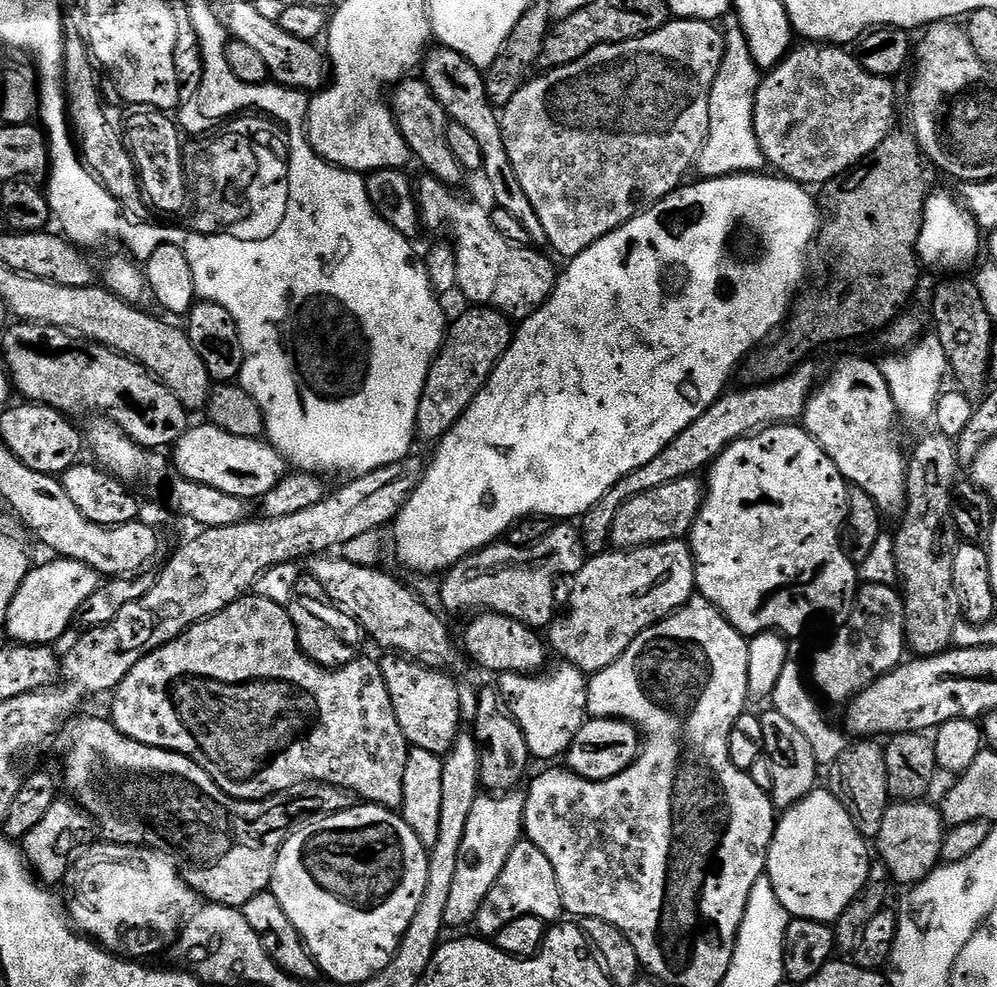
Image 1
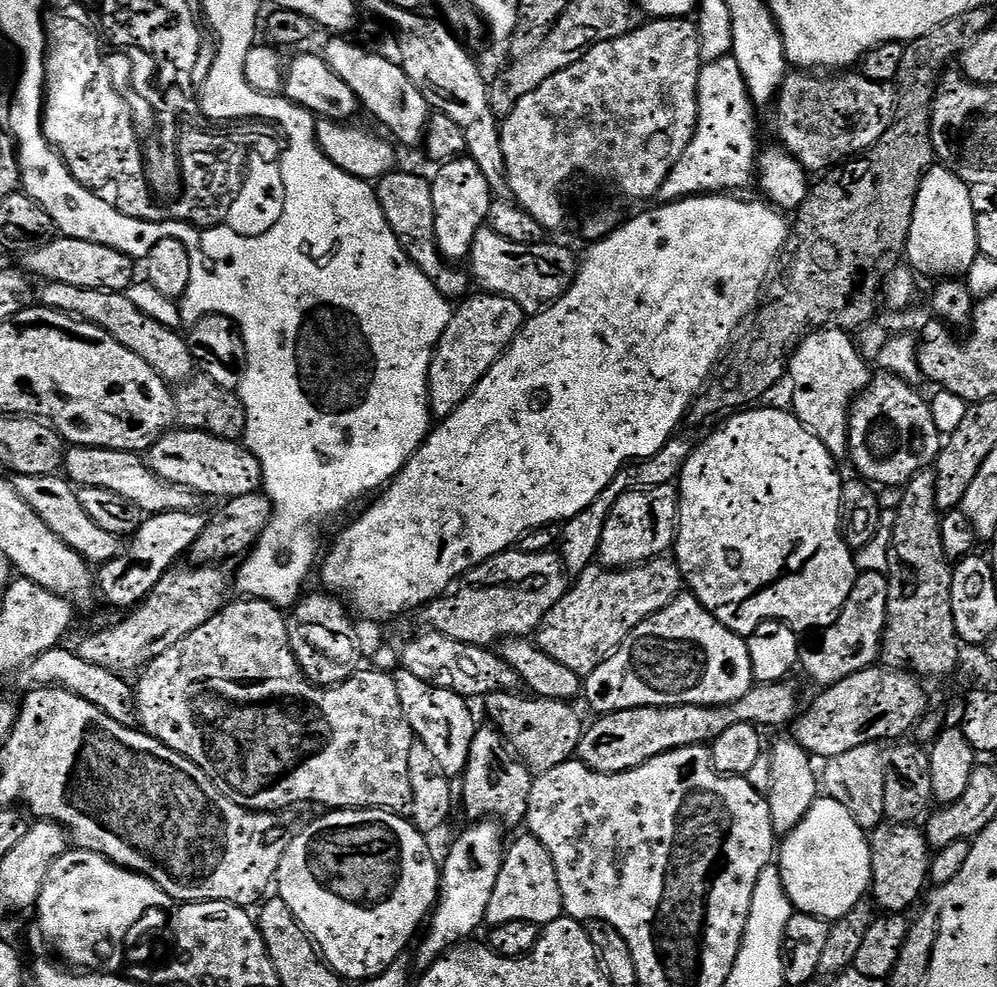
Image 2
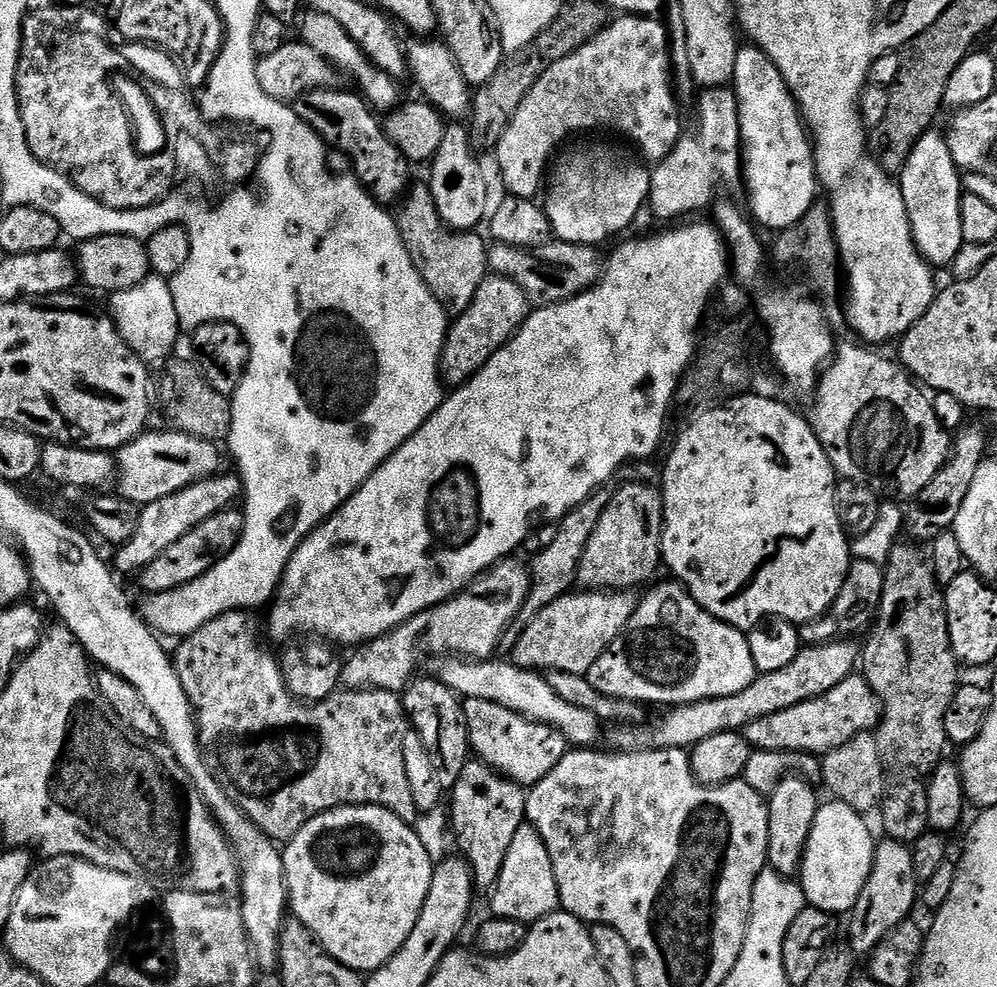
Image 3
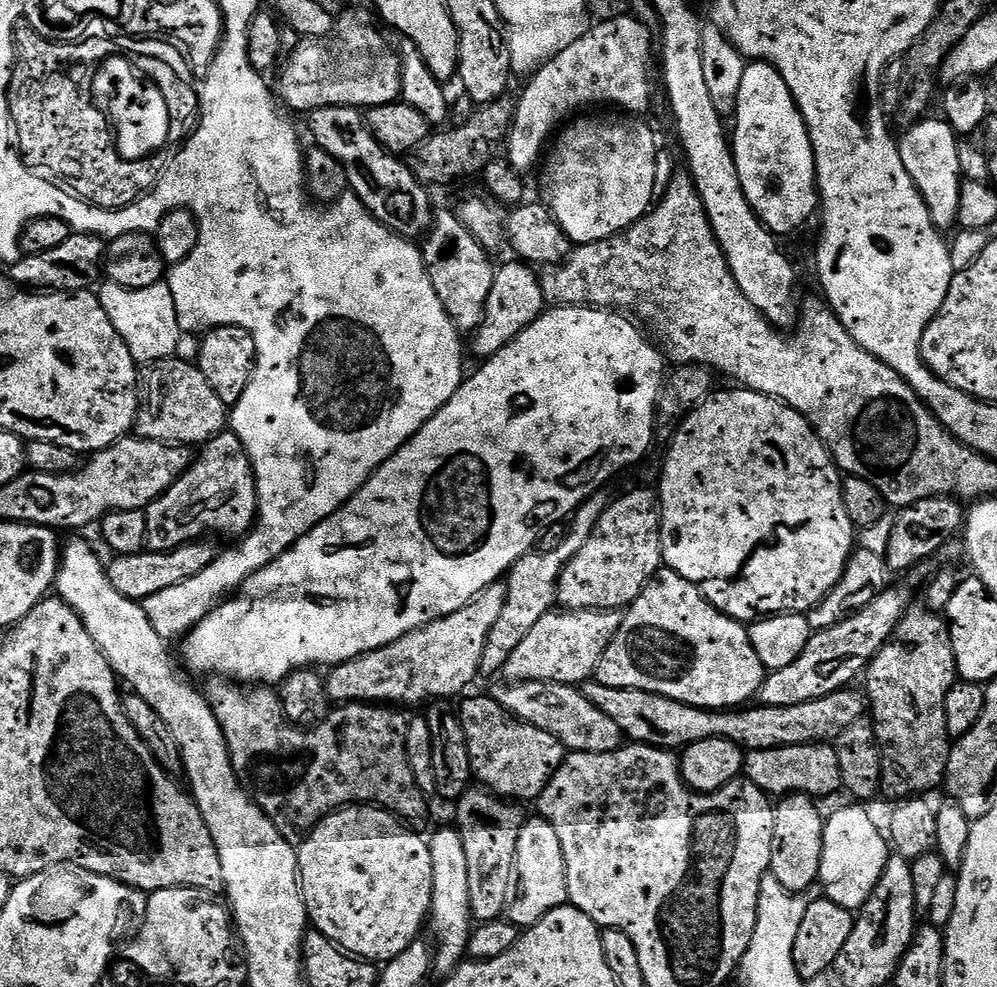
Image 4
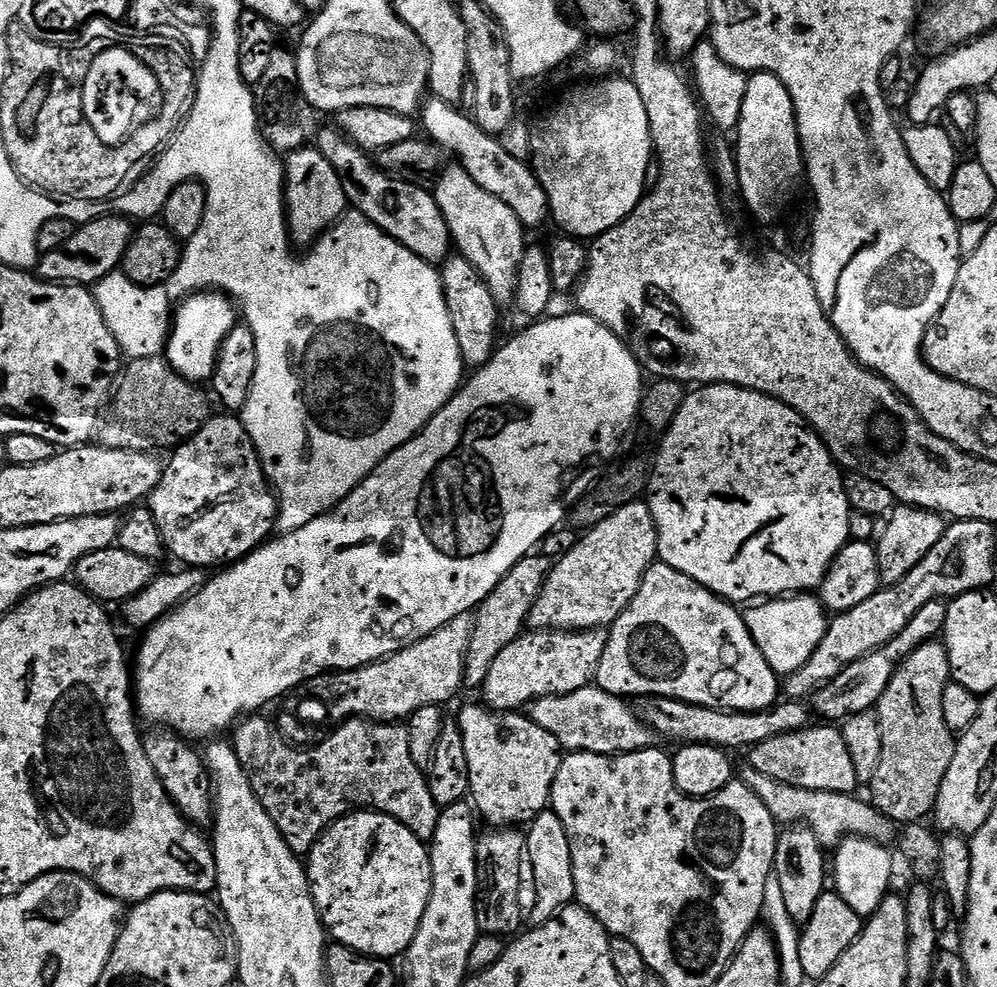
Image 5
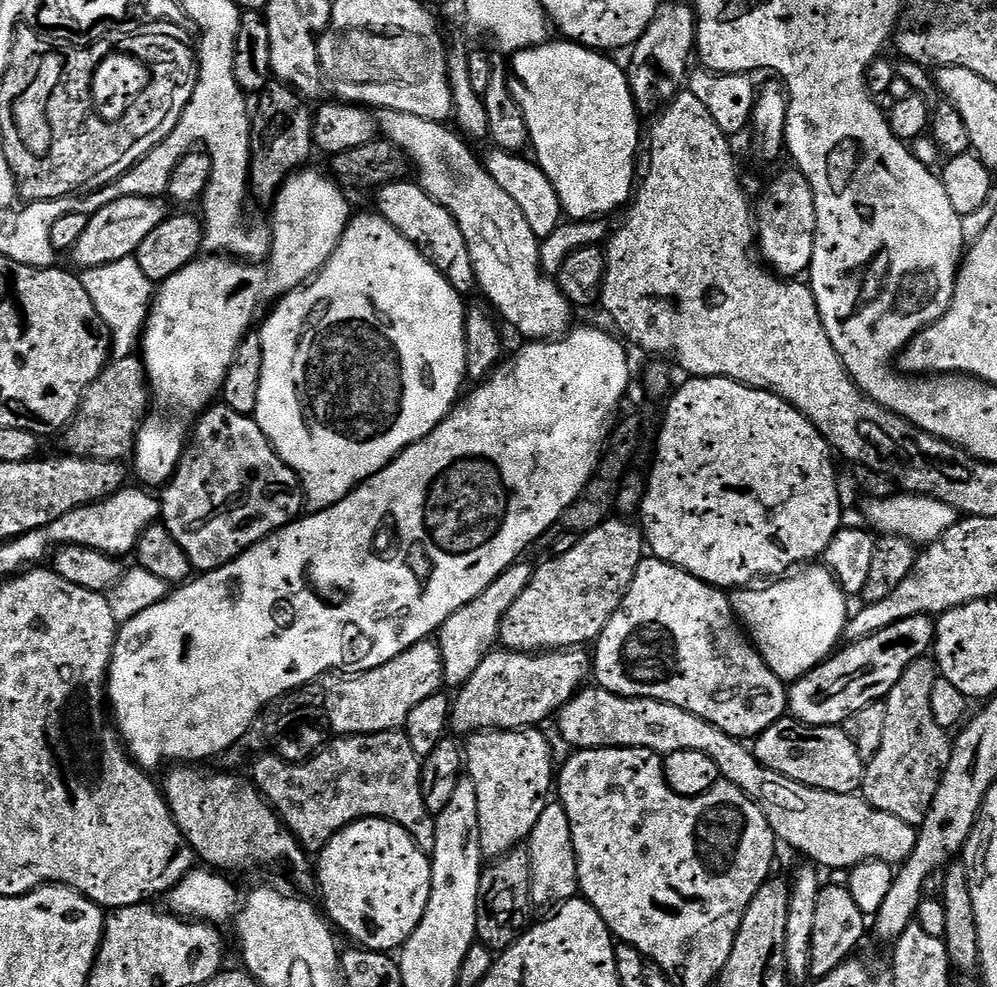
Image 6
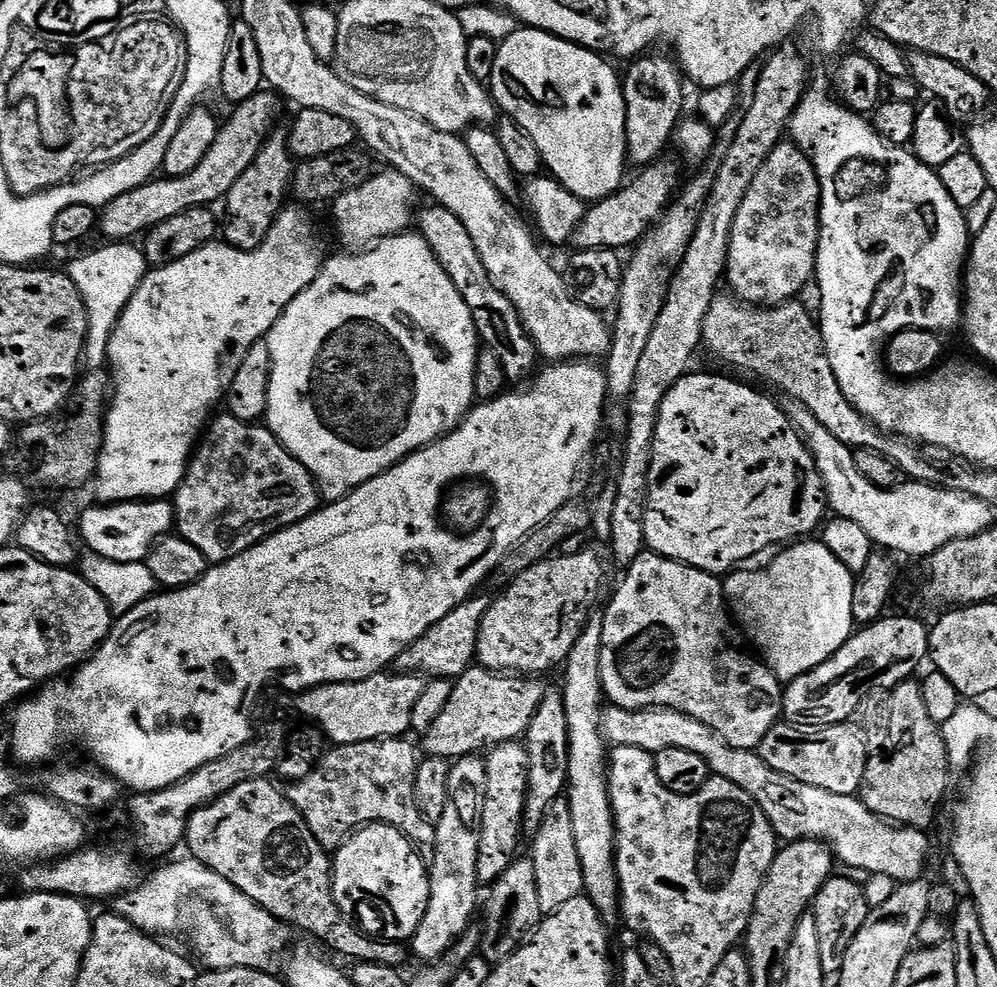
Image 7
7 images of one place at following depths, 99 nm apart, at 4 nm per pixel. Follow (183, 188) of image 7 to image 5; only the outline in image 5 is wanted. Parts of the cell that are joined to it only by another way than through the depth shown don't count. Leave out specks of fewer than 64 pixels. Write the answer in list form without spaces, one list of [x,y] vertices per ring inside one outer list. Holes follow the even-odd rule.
[[[101,214],[96,220],[79,225],[76,233],[61,248],[43,253],[38,260],[38,275],[41,280],[95,286],[121,267],[133,235],[133,221],[115,214]]]

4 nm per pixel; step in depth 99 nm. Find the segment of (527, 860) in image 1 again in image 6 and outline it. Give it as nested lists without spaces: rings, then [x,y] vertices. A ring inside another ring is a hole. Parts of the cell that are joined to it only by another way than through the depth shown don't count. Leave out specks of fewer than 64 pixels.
[[[549,802],[538,817],[538,823],[526,841],[532,867],[532,903],[538,909],[559,906],[580,891],[578,862],[574,854],[574,838],[570,834],[570,818],[558,802]]]

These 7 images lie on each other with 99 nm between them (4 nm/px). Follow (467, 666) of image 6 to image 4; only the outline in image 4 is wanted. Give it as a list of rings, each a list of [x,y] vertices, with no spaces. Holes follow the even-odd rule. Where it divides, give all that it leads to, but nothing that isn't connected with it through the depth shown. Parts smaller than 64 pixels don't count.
[[[604,490],[593,492],[571,517],[568,536],[562,542],[562,546],[557,546],[556,549],[549,552],[533,550],[520,559],[507,573],[508,594],[502,606],[502,615],[498,617],[498,622],[494,622],[494,630],[490,630],[490,638],[486,642],[486,650],[482,654],[481,677],[499,677],[504,671],[506,662],[510,662],[510,654],[514,654],[514,650],[518,650],[522,638],[526,638],[526,634],[530,634],[530,629],[547,612],[551,612],[557,607],[556,587],[560,584],[560,575],[566,570],[570,558],[574,558],[574,554],[578,554],[578,550],[582,550],[582,546],[586,546],[586,542],[590,542],[609,503],[610,496],[607,496]]]

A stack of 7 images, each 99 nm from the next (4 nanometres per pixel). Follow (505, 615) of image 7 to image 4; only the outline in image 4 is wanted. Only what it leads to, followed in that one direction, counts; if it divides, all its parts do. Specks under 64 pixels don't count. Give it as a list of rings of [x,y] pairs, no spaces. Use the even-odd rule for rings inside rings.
[[[636,488],[609,503],[590,542],[570,558],[560,575],[556,599],[569,612],[602,608],[624,610],[660,571],[660,497],[648,488]]]

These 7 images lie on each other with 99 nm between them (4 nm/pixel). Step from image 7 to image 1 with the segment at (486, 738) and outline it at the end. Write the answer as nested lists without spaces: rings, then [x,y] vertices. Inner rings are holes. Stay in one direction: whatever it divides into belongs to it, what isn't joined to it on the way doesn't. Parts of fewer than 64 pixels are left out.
[[[677,538],[661,544],[647,544],[645,548],[605,550],[589,555],[571,584],[568,609],[565,612],[563,609],[548,625],[546,643],[555,655],[556,652],[560,655],[563,663],[574,665],[582,673],[595,674],[613,664],[628,649],[630,642],[642,634],[642,630],[665,620],[687,605],[697,591],[696,564],[692,561],[691,547]]]

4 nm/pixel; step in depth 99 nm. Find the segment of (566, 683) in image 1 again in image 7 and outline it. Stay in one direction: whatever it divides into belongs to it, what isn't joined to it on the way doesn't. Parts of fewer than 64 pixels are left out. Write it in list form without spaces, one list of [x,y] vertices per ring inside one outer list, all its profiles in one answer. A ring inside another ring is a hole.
[[[508,740],[487,749],[483,762],[486,766],[486,794],[480,811],[476,883],[491,886],[499,876],[506,874],[506,866],[510,866],[521,851],[524,810],[528,807],[528,749],[520,740]]]

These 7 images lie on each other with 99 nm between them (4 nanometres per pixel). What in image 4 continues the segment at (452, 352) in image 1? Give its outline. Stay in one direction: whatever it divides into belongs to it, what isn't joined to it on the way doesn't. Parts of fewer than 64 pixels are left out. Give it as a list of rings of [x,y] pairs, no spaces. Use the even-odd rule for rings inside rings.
[[[513,260],[497,269],[494,286],[484,307],[484,320],[473,333],[472,350],[480,360],[488,359],[505,348],[522,330],[532,325],[546,308],[539,273],[528,263]]]

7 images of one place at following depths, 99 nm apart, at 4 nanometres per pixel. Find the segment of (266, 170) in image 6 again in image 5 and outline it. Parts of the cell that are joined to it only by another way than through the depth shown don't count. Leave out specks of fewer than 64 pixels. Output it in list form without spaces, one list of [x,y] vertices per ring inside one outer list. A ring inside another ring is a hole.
[[[282,44],[277,45],[269,63],[269,69],[266,70],[259,87],[262,91],[262,94],[260,93],[260,116],[263,121],[264,119],[268,121],[268,124],[265,122],[263,125],[262,131],[265,140],[276,151],[296,151],[315,141],[322,127],[320,113],[310,106],[305,96],[299,92],[296,56],[290,48],[288,50]]]

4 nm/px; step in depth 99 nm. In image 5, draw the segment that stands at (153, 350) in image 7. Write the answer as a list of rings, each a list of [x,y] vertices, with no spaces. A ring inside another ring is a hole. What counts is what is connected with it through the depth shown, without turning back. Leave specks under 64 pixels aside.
[[[315,146],[289,151],[284,160],[284,175],[286,223],[291,239],[297,245],[311,246],[349,211],[346,190],[342,190],[342,182],[334,166],[330,166],[330,162],[322,158]],[[219,290],[198,292],[195,296],[187,297],[181,304],[184,305],[175,309],[174,319],[171,321],[166,359],[178,374],[190,381],[211,381],[222,342],[238,323],[237,305]]]

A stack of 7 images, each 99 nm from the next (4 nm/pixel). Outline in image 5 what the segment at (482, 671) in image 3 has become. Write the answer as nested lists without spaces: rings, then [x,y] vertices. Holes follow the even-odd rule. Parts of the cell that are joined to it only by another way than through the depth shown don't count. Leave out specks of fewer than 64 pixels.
[[[595,686],[574,690],[565,696],[547,696],[533,700],[530,718],[542,730],[550,730],[558,738],[561,749],[573,752],[593,752],[603,756],[619,756],[621,752],[640,752],[652,748],[654,733],[640,719],[627,699],[604,692]]]

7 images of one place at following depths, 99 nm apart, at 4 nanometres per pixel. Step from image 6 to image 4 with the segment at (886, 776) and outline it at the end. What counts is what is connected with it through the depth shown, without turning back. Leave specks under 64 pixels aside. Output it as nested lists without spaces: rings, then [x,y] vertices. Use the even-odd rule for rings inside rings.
[[[926,606],[916,607],[909,607],[907,614],[898,622],[894,634],[884,643],[882,650],[878,650],[866,669],[870,719],[876,731],[876,739],[880,741],[880,783],[885,793],[889,792],[897,798],[912,798],[924,794],[927,788],[939,789],[944,782],[953,745],[946,730],[946,694],[950,694],[950,686],[954,686],[958,679],[954,646],[945,617],[931,612]]]

